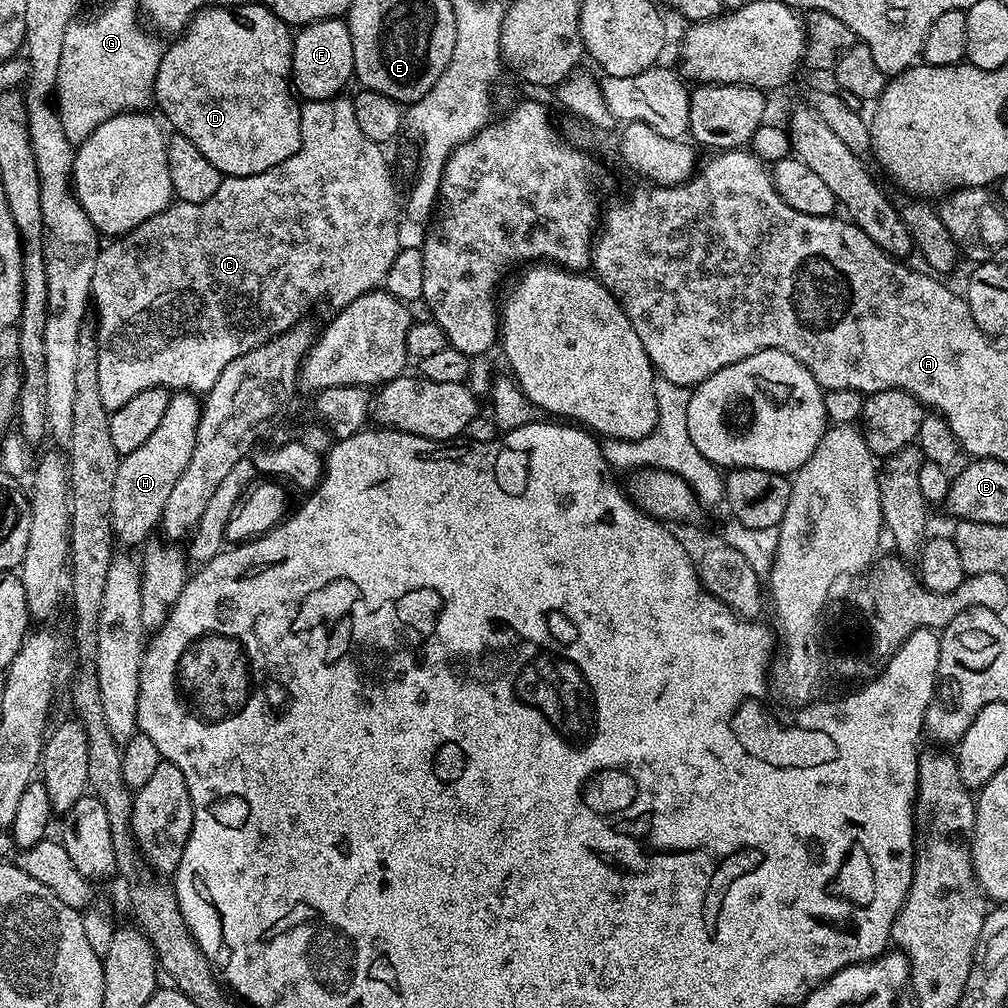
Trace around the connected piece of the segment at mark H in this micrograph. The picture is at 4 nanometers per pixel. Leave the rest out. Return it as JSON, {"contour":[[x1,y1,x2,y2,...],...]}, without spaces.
{"contour":[[173,391,168,398,166,414,162,414,162,422,158,422,154,434,150,434,138,450,123,453,114,477,110,507,112,535,119,543,121,540,124,544,140,546,157,531,166,510,166,498,170,498,174,482,182,478,182,470,186,470,186,462,190,462,190,454,194,454,201,407,201,401,193,393]]}

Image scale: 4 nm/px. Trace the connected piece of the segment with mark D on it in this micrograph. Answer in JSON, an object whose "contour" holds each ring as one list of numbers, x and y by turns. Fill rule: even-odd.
{"contour":[[263,2,256,4,237,3,235,8,203,8,202,11,193,16,187,28,171,41,172,44,163,49,158,74,156,75,156,91,154,93,154,104,164,111,163,119,173,124,179,135,190,138,202,154,212,165,224,176,249,176,250,174,262,174,282,162,298,151,300,148,300,104,295,91,290,90,292,78,292,38,294,32,284,21,279,20]]}

